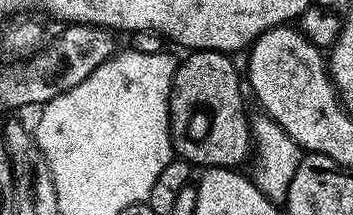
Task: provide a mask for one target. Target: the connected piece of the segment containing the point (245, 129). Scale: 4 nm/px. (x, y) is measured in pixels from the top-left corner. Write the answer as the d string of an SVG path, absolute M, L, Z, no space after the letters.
M192 50L187 60L180 62L175 69L175 76L171 82L171 96L169 97L169 125L171 126L171 145L174 154L180 159L187 160L200 168L229 167L238 168L238 163L248 162L253 151L251 124L249 114L243 108L243 91L239 88L241 75L235 72L231 64L232 56L221 51Z

